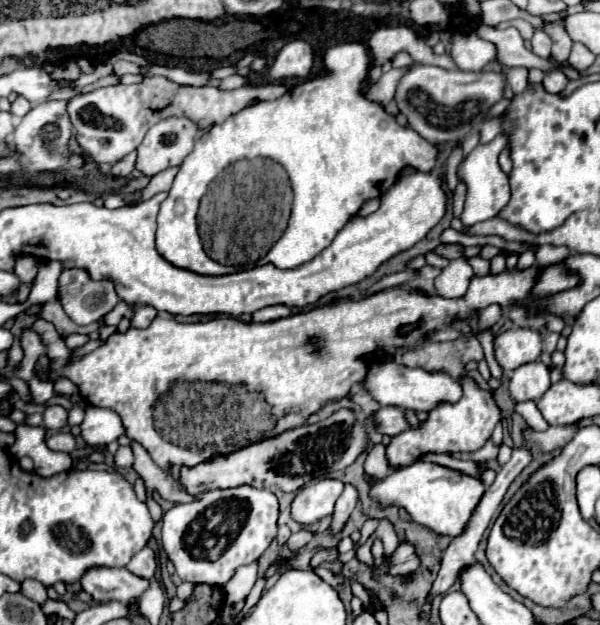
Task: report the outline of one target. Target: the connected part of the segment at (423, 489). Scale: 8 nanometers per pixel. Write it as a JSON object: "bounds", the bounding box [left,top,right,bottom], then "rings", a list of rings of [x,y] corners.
{"bounds":[372,462,486,538],"rings":[[[414,462],[412,466],[398,470],[396,474],[384,480],[376,480],[372,484],[372,496],[378,498],[382,506],[404,506],[414,522],[450,538],[464,534],[472,512],[484,496],[484,490],[486,488],[478,478],[430,462]]]}

